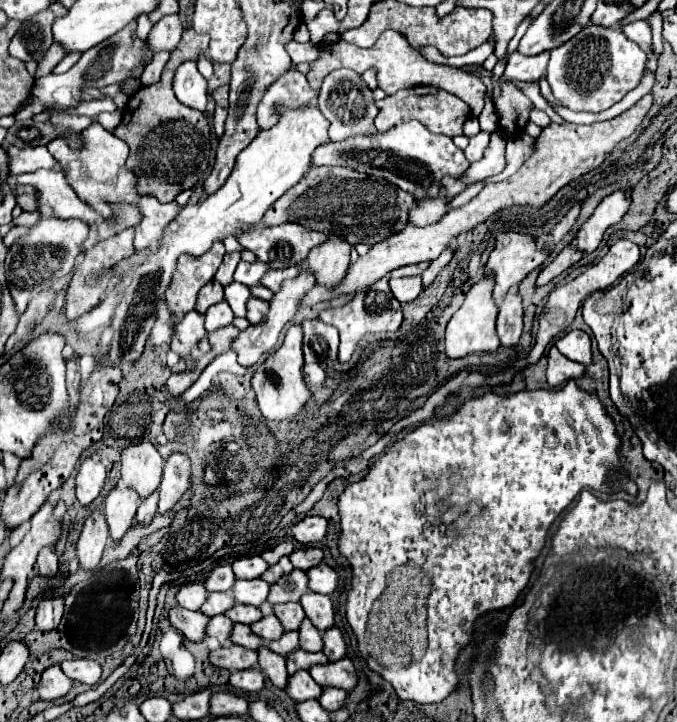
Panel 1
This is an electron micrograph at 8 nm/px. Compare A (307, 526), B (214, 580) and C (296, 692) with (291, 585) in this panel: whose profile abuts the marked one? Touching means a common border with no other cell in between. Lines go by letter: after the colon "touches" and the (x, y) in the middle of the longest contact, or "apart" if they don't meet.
A: apart
B: apart
C: apart

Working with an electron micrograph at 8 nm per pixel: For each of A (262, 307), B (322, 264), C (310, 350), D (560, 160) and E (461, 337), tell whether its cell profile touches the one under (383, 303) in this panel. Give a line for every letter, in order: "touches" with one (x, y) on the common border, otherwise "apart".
A: apart
B: apart
C: touches (336, 331)
D: touches (372, 284)
E: apart

